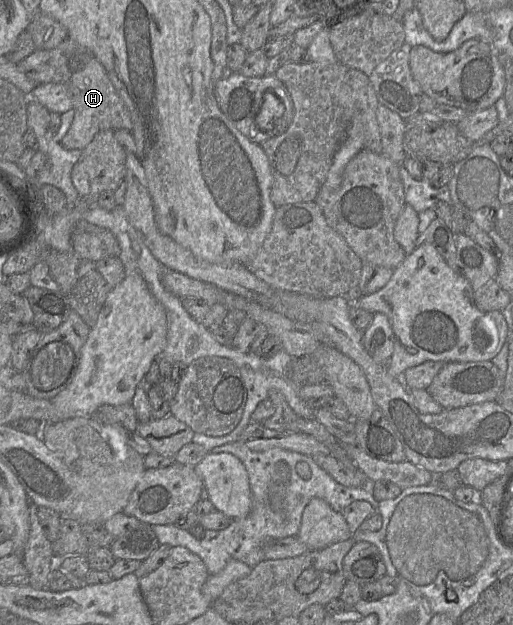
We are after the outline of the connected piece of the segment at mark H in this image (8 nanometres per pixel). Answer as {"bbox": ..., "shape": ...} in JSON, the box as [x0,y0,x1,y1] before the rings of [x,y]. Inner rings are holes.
{"bbox":[17,38,133,150],"shape":[[[66,38],[54,49],[36,49],[17,65],[37,85],[60,83],[67,86],[75,115],[68,132],[62,139],[62,146],[65,149],[83,150],[102,130],[132,131],[133,121],[130,112],[109,79],[105,68],[90,51],[74,40]]]}

